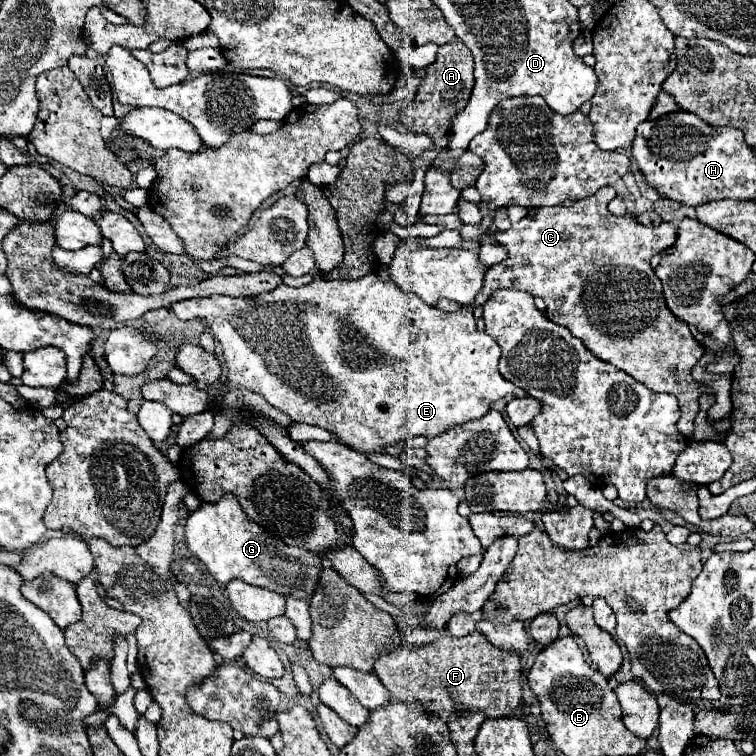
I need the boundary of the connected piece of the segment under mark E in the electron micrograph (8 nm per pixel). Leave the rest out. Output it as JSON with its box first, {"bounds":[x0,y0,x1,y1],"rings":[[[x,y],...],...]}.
{"bounds":[173,274,525,454],"rings":[[[377,274],[363,276],[357,280],[325,280],[325,278],[315,278],[311,284],[291,288],[281,284],[279,288],[259,294],[259,296],[249,296],[249,298],[231,298],[231,296],[213,296],[213,298],[191,298],[191,300],[181,300],[175,302],[173,312],[181,320],[193,320],[193,318],[205,318],[207,326],[211,330],[211,336],[217,338],[223,346],[223,356],[225,364],[229,368],[229,382],[225,384],[223,394],[231,390],[249,390],[255,394],[261,394],[273,408],[285,412],[293,422],[305,422],[319,426],[335,436],[339,444],[345,444],[353,448],[359,454],[385,454],[387,446],[393,446],[397,442],[407,442],[415,436],[425,436],[433,438],[445,432],[447,428],[453,428],[457,424],[463,424],[467,420],[483,416],[487,410],[491,410],[491,404],[495,400],[505,398],[507,394],[513,396],[525,396],[521,388],[515,384],[503,380],[503,376],[497,370],[497,360],[499,360],[499,344],[485,334],[483,330],[477,328],[475,316],[471,308],[459,308],[457,312],[441,312],[429,304],[425,304],[419,296],[403,292],[395,282],[383,282],[377,278]]]}

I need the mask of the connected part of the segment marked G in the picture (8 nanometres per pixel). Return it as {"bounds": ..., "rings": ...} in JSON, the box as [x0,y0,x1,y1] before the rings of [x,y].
{"bounds":[185,492,323,600],"rings":[[[229,492],[215,504],[201,502],[199,508],[187,516],[185,542],[219,584],[241,578],[247,584],[271,588],[275,592],[281,592],[283,596],[291,594],[309,600],[323,568],[323,562],[317,554],[287,546],[283,544],[283,540],[271,536],[261,526],[251,522],[243,512],[239,500]]]}

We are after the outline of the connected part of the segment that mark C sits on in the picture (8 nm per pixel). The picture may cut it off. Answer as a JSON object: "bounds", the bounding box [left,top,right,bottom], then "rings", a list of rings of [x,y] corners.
{"bounds":[475,186,709,436],"rings":[[[605,186],[605,188],[601,188],[599,192],[595,192],[593,196],[585,198],[585,200],[577,200],[577,202],[573,202],[571,206],[563,206],[563,208],[531,208],[529,214],[527,214],[523,220],[519,220],[517,224],[513,224],[509,230],[499,232],[499,244],[507,250],[507,258],[505,258],[503,262],[499,262],[499,264],[493,264],[493,266],[485,272],[485,282],[483,282],[483,288],[481,288],[479,296],[477,296],[477,304],[475,304],[475,306],[485,304],[487,298],[489,298],[495,290],[503,290],[503,288],[507,288],[507,290],[523,290],[523,292],[529,292],[531,296],[543,298],[545,304],[547,304],[547,318],[553,320],[555,324],[561,324],[561,326],[569,328],[569,330],[573,332],[573,336],[577,336],[597,358],[601,358],[601,360],[605,360],[605,362],[617,366],[619,370],[627,372],[629,376],[633,376],[637,382],[643,382],[643,384],[645,384],[649,390],[653,390],[653,392],[667,392],[667,394],[673,394],[673,396],[679,400],[679,408],[681,408],[681,418],[679,418],[679,422],[677,422],[677,428],[679,428],[679,432],[681,432],[683,436],[693,436],[693,420],[695,420],[695,414],[697,414],[697,410],[699,410],[697,398],[699,398],[703,392],[709,392],[709,388],[699,386],[699,384],[691,378],[691,368],[699,362],[699,358],[701,358],[701,354],[703,354],[703,346],[693,338],[689,326],[687,326],[683,320],[675,318],[675,316],[671,314],[671,310],[667,308],[665,296],[663,296],[661,280],[655,276],[655,272],[653,272],[653,268],[651,268],[651,264],[649,264],[649,260],[651,260],[655,254],[659,254],[659,252],[663,252],[665,248],[669,248],[669,246],[675,244],[675,236],[677,236],[677,234],[675,234],[675,226],[671,226],[671,224],[667,224],[667,222],[661,222],[659,226],[643,226],[643,224],[637,222],[637,218],[631,216],[631,214],[615,216],[615,214],[611,214],[611,212],[607,210],[607,204],[609,204],[613,198],[615,198],[615,190],[613,190],[611,186]]]}

